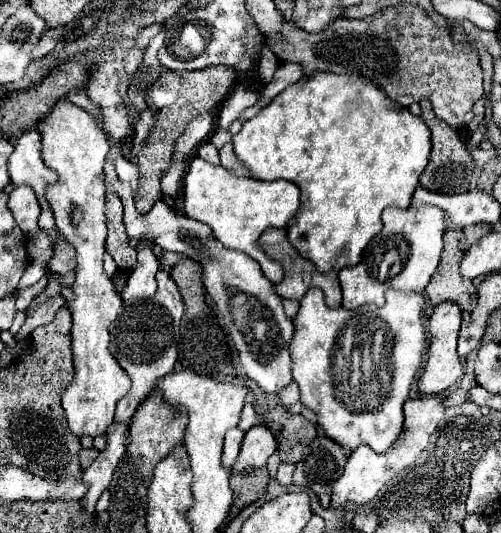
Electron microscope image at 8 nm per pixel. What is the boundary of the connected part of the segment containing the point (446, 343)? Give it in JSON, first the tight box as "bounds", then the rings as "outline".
{"bounds":[418,301,462,395],"outline":[[[444,301],[434,307],[428,323],[428,333],[430,333],[430,343],[428,343],[428,363],[424,367],[424,373],[418,381],[418,391],[424,395],[436,395],[444,389],[448,389],[462,373],[460,357],[456,351],[456,339],[462,323],[462,309],[454,305],[452,301]]]}

